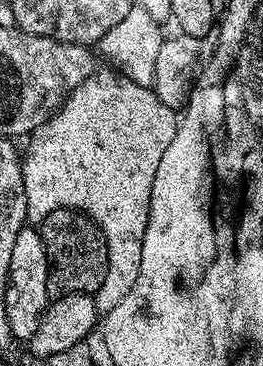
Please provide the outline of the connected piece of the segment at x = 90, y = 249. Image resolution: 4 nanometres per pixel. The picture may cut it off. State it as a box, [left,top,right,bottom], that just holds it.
[39,209,108,301]

